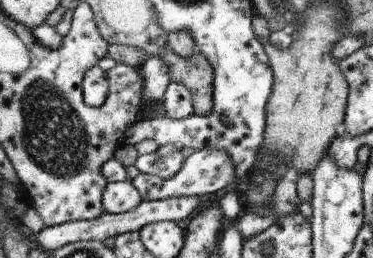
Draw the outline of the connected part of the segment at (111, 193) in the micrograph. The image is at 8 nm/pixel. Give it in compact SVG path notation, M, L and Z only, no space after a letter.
M131 180L110 182L107 184L107 190L104 191L104 209L109 214L132 211L141 202L143 202L143 197Z

